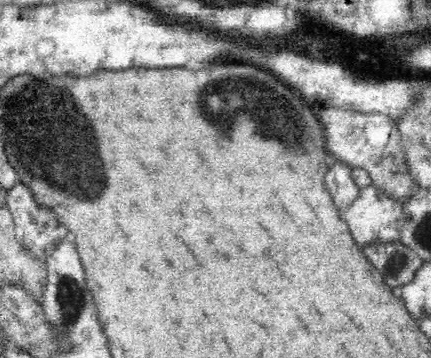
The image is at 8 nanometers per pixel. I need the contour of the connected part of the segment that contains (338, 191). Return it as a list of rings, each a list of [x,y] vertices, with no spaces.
[[[337,162],[329,166],[326,174],[326,185],[333,195],[333,200],[341,211],[345,210],[357,197],[361,188],[354,181],[349,165]]]

